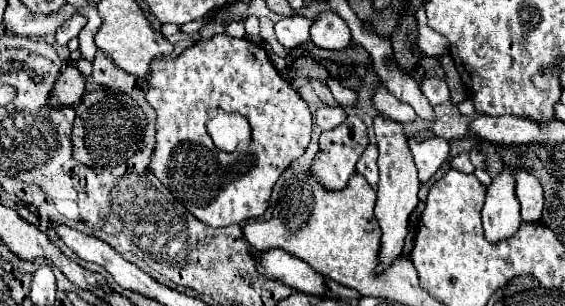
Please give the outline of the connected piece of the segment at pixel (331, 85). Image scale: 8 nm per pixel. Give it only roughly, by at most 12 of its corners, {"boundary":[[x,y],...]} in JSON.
{"boundary":[[326,79],[340,105],[354,107],[356,91],[342,87],[336,79]]}

